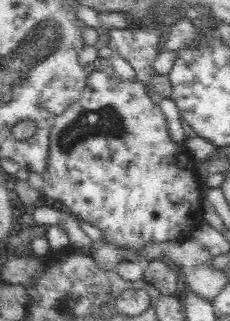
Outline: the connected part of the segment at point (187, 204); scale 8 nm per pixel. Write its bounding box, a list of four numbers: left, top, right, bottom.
[40,70,204,247]

